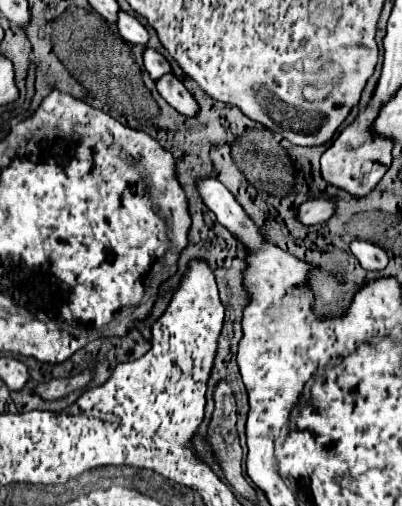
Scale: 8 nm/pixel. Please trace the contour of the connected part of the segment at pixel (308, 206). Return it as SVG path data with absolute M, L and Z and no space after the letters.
M308 199L302 205L298 205L296 219L302 225L308 227L308 225L316 225L316 223L326 221L332 213L334 213L332 201L326 201L326 199Z

